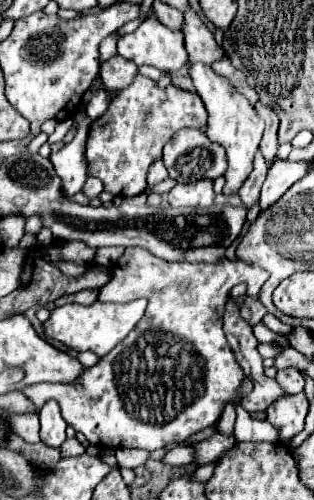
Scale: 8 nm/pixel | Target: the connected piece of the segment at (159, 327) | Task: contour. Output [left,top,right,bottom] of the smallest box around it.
[24,247,268,449]

